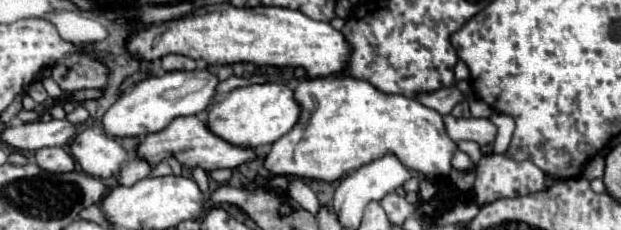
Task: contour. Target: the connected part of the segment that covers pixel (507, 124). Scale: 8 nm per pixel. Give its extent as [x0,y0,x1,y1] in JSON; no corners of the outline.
[489,113,513,153]

